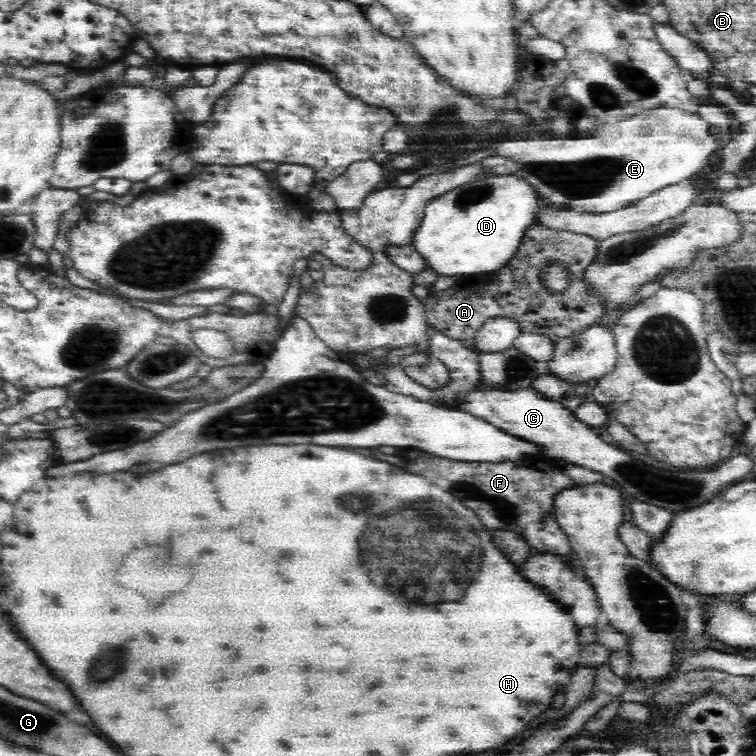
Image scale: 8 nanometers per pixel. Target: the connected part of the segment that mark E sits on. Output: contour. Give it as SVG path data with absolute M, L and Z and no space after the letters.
M658 107L657 109L644 109L637 115L630 115L625 119L619 120L617 123L614 123L614 126L610 126L610 130L606 130L606 134L598 134L598 136L584 136L584 134L580 136L580 134L574 134L574 136L566 138L556 136L532 136L530 139L504 140L500 141L500 144L498 144L498 152L496 152L496 154L498 154L498 157L506 156L506 158L517 162L519 170L516 173L530 183L531 188L539 194L543 201L563 206L563 208L568 210L578 210L579 212L614 213L617 210L624 209L625 206L632 205L637 200L652 194L654 191L664 189L665 186L670 186L692 176L696 176L700 173L702 166L706 166L706 163L710 162L714 151L722 146L722 140L724 140L724 138L716 137L710 133L710 124L708 124L702 116L688 113L682 109Z

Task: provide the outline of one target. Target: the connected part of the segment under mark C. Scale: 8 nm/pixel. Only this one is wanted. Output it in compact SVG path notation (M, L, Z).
M477 385L465 393L460 393L456 397L454 407L461 411L473 414L484 419L492 426L498 427L503 433L510 434L511 437L518 437L520 441L532 444L542 444L542 453L550 456L558 456L558 459L576 462L584 468L596 470L608 478L612 478L625 497L631 500L646 502L671 512L682 512L684 508L697 508L697 506L708 504L714 500L714 496L720 490L730 489L730 484L736 485L738 480L742 480L748 472L754 468L754 460L751 456L740 454L730 457L726 463L722 464L718 476L716 472L666 472L666 469L657 468L650 464L640 464L640 460L635 460L628 456L624 450L603 442L597 429L588 427L574 415L560 401L546 400L546 397L535 392L534 387L522 389L520 392L507 392L501 388L490 388L490 390L478 390Z

